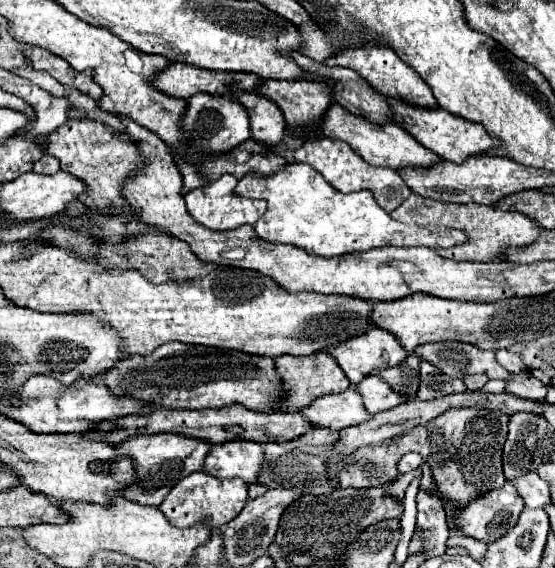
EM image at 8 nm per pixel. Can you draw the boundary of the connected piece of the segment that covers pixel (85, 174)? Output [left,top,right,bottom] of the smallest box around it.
[46,120,144,212]

